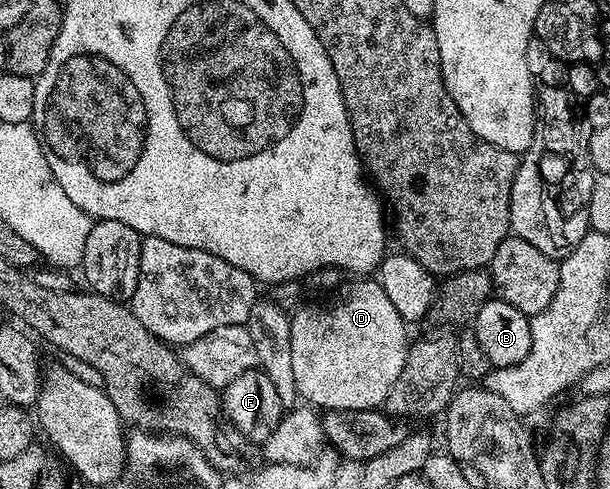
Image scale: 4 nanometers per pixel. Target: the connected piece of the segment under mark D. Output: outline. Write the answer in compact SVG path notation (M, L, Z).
M344 280L339 288L328 296L331 297L328 301L323 301L320 305L307 305L304 309L299 309L296 313L292 312L290 314L291 338L293 339L293 379L297 383L299 397L308 406L318 407L323 411L329 409L379 409L386 402L393 383L397 383L397 375L401 375L401 367L405 367L405 359L409 348L409 340L407 341L408 322L403 321L401 315L397 315L397 307L393 307L393 302L389 300L389 295L385 295L385 291L380 287L378 280L347 280Z

